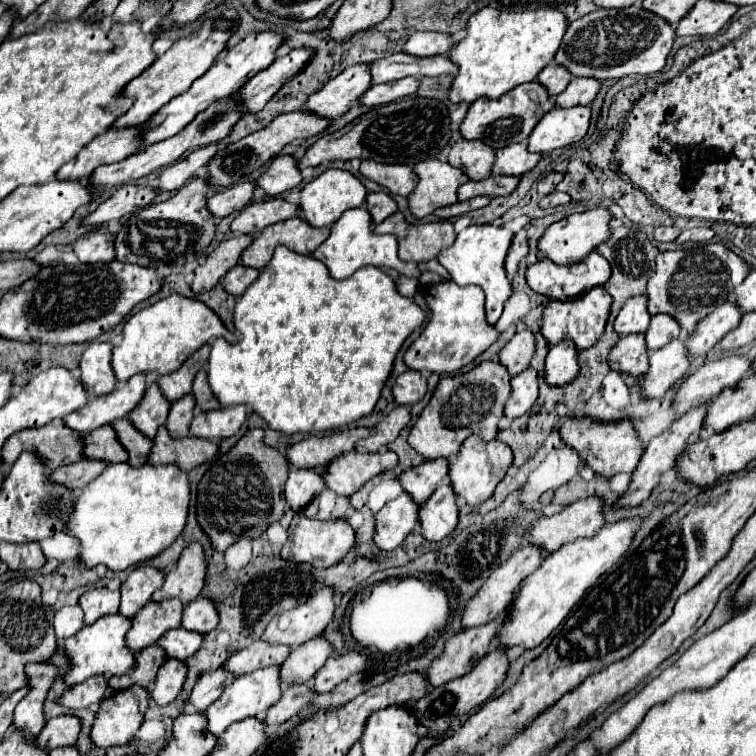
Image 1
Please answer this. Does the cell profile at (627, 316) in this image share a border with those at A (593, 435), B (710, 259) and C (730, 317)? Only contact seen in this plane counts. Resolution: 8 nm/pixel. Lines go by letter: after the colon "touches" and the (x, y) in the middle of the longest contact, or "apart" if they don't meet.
A: apart
B: touches (647, 304)
C: apart

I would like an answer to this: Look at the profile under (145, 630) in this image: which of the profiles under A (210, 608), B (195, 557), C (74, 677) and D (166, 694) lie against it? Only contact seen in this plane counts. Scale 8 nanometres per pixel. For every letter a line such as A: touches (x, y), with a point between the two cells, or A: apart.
A: touches (182, 615)
B: touches (170, 598)
C: touches (126, 640)
D: apart

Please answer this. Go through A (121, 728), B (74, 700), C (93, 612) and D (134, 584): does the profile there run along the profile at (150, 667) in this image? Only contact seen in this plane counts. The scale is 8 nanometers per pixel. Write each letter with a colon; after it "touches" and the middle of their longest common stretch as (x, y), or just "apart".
A: touches (130, 686)
B: touches (108, 683)
C: apart
D: apart

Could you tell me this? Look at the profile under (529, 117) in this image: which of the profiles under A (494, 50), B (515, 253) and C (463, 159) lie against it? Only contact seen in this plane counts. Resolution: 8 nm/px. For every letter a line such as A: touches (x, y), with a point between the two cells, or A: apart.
A: touches (504, 94)
B: apart
C: touches (481, 141)

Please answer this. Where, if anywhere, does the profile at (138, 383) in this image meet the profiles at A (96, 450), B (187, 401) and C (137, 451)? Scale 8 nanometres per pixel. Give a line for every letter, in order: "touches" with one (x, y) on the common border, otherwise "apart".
A: touches (96, 428)
B: apart
C: touches (118, 419)

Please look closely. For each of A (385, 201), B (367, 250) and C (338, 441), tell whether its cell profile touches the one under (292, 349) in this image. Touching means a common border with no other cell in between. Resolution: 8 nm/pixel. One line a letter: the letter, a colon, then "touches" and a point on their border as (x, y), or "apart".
A: apart
B: touches (345, 277)
C: touches (327, 431)

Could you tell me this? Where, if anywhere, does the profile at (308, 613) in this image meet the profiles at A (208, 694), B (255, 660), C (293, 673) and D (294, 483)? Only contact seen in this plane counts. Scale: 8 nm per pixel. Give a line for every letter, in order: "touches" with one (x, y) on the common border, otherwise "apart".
A: apart
B: touches (275, 642)
C: touches (307, 641)
D: apart

